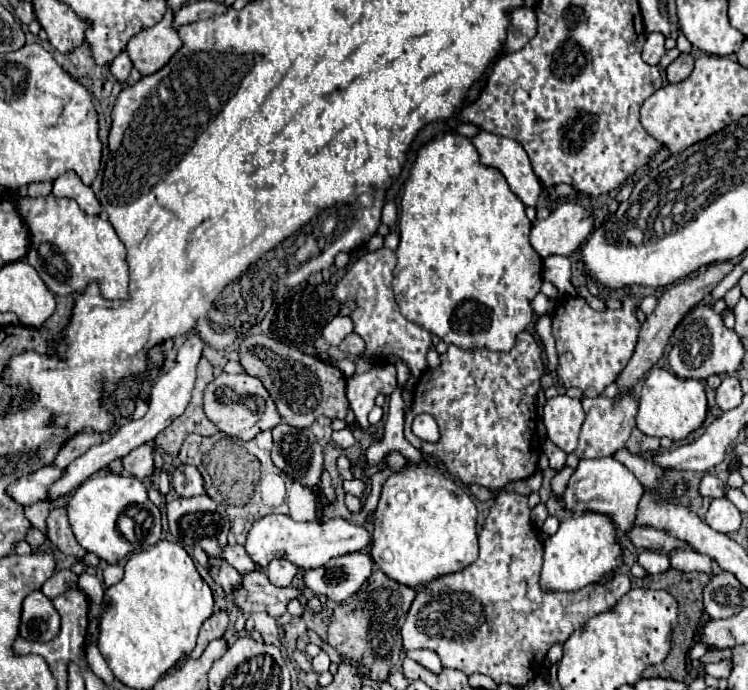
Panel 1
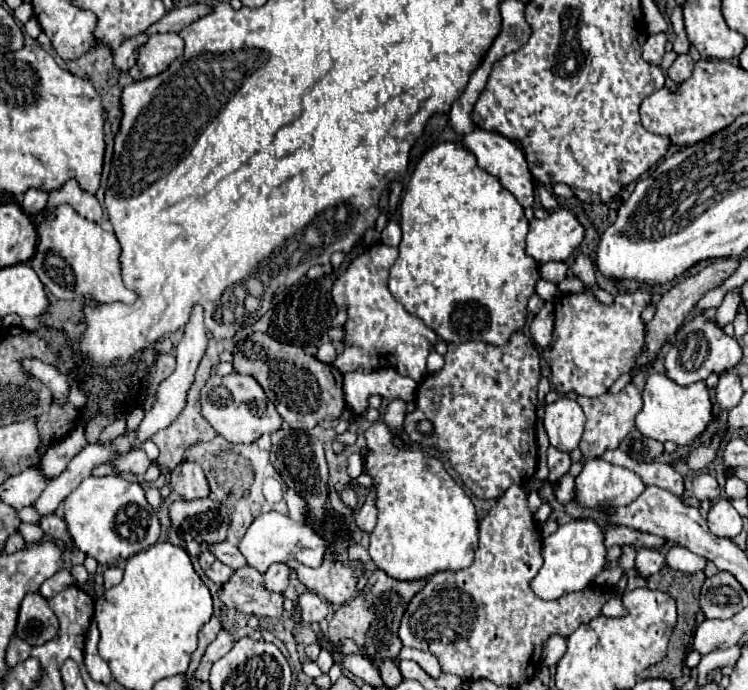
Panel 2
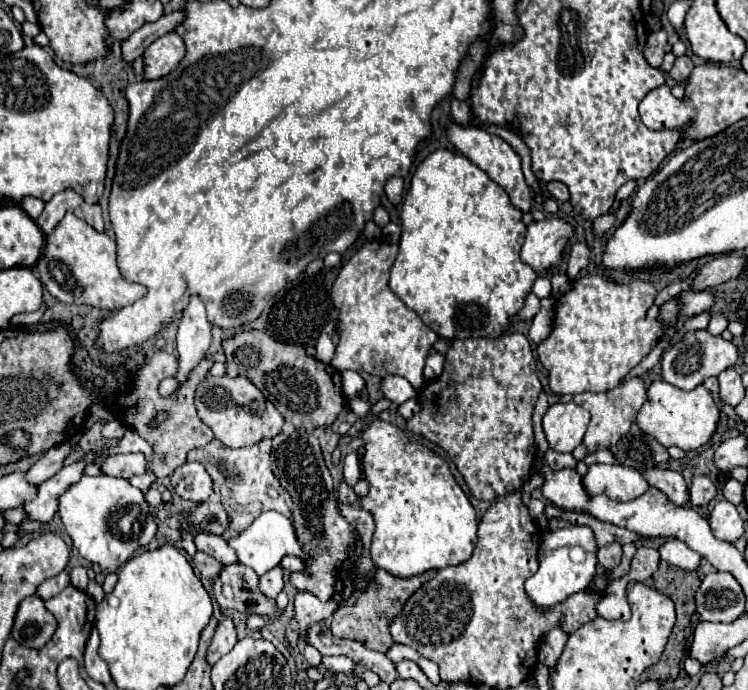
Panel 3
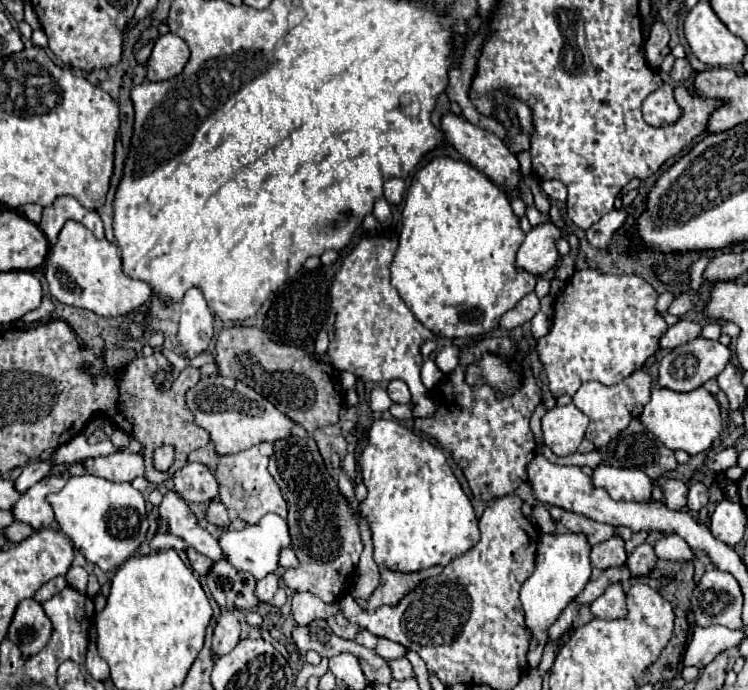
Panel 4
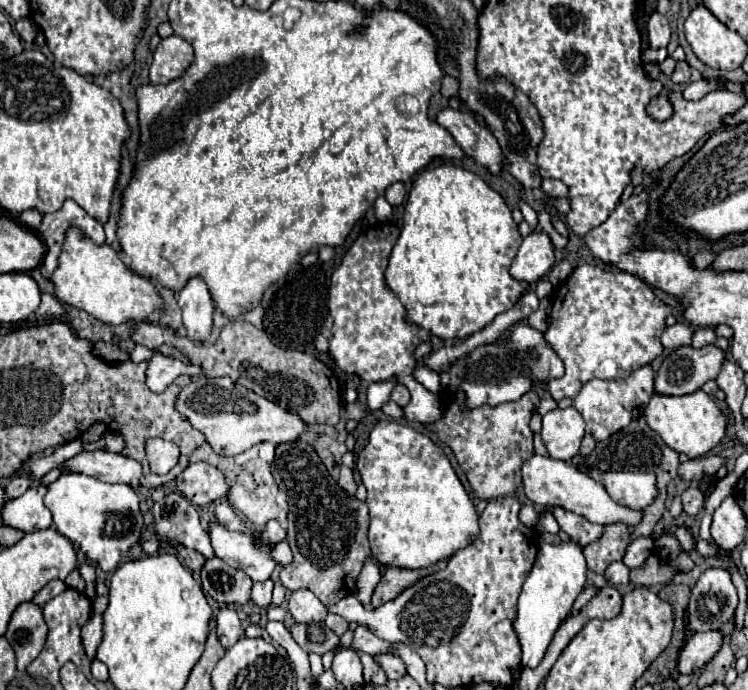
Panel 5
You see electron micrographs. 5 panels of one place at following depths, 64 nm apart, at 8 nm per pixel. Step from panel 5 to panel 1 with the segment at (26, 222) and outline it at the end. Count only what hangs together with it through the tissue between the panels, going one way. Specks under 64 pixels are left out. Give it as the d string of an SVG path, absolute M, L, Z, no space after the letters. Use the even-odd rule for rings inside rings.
M30 184L26 188L26 196L28 198L44 198L52 192L52 184Z

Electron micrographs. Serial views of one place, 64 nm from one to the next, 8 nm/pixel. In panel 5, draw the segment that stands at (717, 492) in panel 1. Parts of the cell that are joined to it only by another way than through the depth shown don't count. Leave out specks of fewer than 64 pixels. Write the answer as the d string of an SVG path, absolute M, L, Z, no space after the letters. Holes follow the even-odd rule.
M690 486L682 492L682 504L684 504L686 514L696 516L704 508L704 494L700 492L698 486Z

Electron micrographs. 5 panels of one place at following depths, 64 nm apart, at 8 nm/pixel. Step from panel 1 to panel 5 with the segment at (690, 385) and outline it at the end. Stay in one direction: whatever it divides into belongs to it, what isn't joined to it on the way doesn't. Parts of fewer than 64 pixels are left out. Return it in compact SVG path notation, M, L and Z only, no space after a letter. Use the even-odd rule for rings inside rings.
M696 390L692 394L686 394L686 396L658 396L654 394L650 404L646 406L644 410L644 416L646 416L646 422L648 426L660 434L660 438L672 448L676 450L678 454L686 454L688 458L698 458L698 456L704 456L708 454L712 448L716 448L722 438L726 436L726 416L722 414L722 410L716 406L716 402L702 390Z

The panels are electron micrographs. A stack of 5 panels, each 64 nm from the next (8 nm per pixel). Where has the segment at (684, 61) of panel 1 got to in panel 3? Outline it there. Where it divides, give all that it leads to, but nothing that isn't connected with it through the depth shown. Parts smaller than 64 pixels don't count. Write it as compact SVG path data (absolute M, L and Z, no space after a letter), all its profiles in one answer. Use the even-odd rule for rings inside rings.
M682 56L682 58L676 58L672 70L670 70L670 76L676 80L676 82L686 82L690 72L694 70L694 64L688 56Z

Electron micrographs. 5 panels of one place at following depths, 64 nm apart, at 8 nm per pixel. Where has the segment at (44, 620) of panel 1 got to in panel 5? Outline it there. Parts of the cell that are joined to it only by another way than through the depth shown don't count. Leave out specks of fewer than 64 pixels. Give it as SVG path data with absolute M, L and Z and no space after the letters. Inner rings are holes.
M24 602L12 614L8 630L4 638L10 642L12 650L16 652L18 668L24 668L36 658L46 640L46 622L42 618L42 610L36 608L32 602Z

